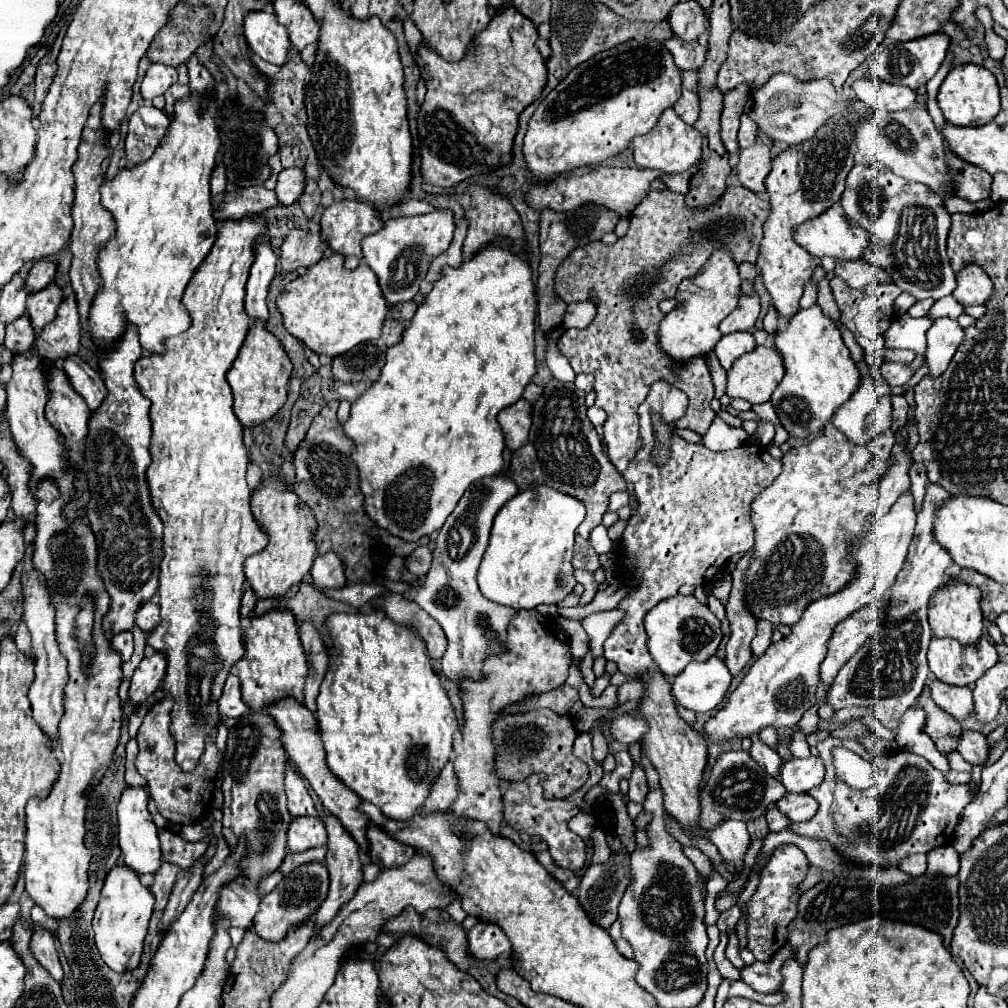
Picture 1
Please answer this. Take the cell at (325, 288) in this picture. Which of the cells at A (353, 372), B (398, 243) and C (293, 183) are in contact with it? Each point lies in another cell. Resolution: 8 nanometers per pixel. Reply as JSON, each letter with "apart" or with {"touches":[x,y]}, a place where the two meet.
{"A":{"touches":[355,346]},"B":{"touches":[376,281]},"C":"apart"}

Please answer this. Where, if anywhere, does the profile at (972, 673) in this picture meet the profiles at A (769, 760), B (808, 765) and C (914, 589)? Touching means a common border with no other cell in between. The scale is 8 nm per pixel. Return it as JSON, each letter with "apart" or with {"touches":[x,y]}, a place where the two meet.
{"A":"apart","B":"apart","C":{"touches":[926,656]}}

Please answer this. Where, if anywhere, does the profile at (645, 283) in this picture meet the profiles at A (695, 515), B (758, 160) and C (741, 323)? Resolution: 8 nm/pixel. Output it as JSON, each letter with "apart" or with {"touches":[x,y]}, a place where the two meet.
{"A":{"touches":[643,402]},"B":{"touches":[748,188]},"C":"apart"}

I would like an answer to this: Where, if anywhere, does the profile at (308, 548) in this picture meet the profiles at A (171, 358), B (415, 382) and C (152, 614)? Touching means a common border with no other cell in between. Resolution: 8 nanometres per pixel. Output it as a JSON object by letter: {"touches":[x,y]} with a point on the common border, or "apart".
{"A":{"touches":[264,533]},"B":"apart","C":"apart"}

